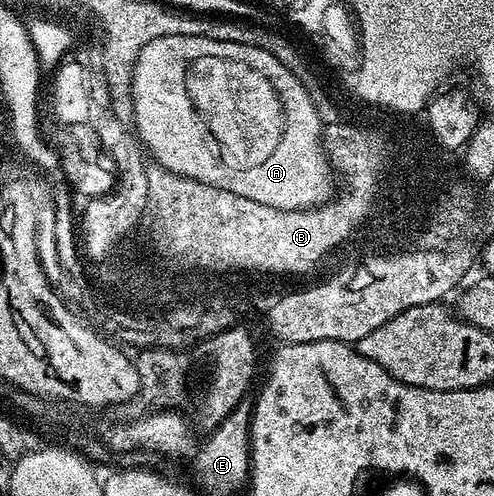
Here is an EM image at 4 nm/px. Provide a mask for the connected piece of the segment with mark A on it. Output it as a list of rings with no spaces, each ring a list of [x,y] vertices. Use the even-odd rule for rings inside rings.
[[[164,35],[155,37],[155,41],[147,41],[141,47],[137,62],[133,64],[133,118],[132,130],[142,148],[153,154],[152,162],[183,178],[203,182],[209,186],[227,190],[228,193],[239,194],[249,201],[257,201],[261,205],[274,206],[281,210],[307,210],[330,202],[333,191],[335,172],[329,156],[322,143],[323,115],[318,111],[316,103],[308,95],[307,89],[300,83],[300,77],[291,73],[279,57],[271,57],[267,49],[259,49],[255,45],[243,45],[235,41],[215,41],[202,35]]]

